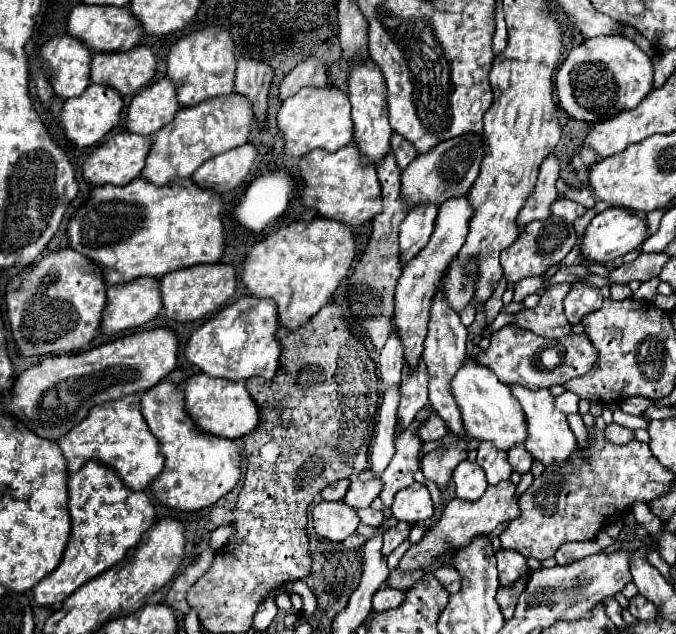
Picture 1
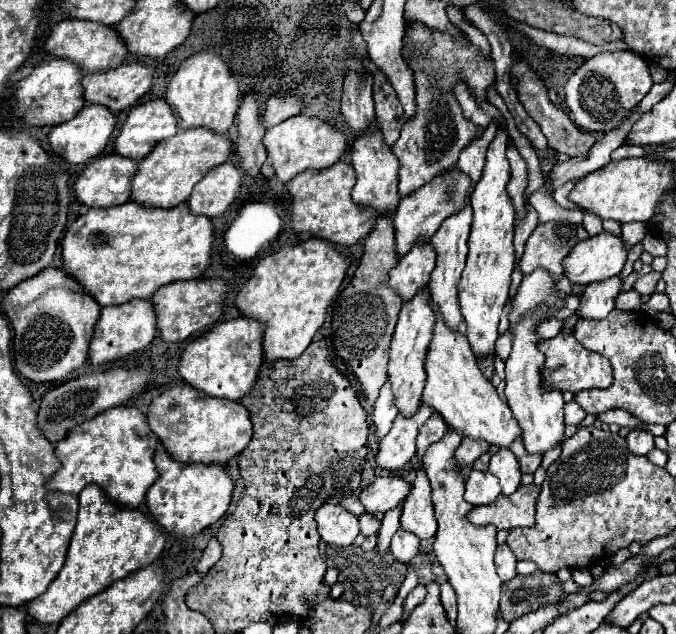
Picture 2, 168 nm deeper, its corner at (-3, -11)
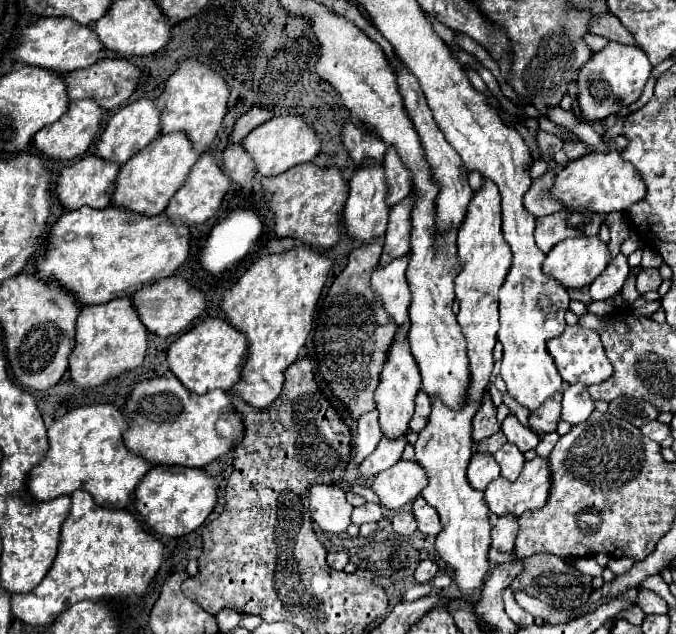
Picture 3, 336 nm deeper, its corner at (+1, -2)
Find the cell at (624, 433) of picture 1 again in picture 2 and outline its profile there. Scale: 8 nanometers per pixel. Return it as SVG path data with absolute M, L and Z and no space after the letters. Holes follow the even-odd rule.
M630 431L626 435L626 443L628 443L628 449L634 453L634 455L646 455L650 449L654 449L654 435L648 433L648 431Z

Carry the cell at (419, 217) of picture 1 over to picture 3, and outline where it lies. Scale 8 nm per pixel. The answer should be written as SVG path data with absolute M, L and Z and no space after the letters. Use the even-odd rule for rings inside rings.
M408 256L396 258L388 266L378 266L372 272L372 290L380 296L384 310L394 320L396 328L408 330L408 306L410 306L410 290L406 282L406 266Z

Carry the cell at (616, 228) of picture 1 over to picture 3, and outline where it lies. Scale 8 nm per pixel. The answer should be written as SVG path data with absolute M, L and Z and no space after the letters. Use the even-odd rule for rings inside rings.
M580 236L558 242L546 254L542 268L564 288L582 288L590 286L604 272L608 262L608 246L598 236Z

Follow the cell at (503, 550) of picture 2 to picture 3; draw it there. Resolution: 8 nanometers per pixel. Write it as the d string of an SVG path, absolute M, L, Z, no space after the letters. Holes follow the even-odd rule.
M504 514L504 518L498 518L496 526L492 528L492 546L500 552L514 552L514 540L516 540L516 526L518 518L512 518L512 514Z

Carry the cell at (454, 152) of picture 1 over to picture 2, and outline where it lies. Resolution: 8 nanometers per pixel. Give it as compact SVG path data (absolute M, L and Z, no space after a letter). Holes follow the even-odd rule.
M456 167L456 171L452 171L452 175L438 175L436 179L432 179L430 183L426 183L424 187L412 191L412 195L406 195L400 199L398 209L394 213L394 227L396 227L396 251L402 257L418 239L430 239L436 229L440 227L440 223L444 219L448 219L448 215L454 215L456 211L460 211L460 207L464 207L464 203L470 197L470 189L472 187L472 179Z

